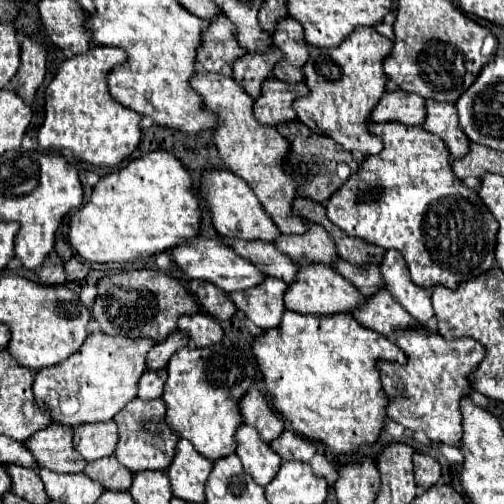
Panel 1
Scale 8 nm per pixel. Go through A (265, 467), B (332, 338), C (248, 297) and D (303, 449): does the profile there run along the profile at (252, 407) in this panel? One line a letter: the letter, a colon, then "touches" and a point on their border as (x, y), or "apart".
A: touches (257, 431)
B: touches (275, 410)
C: apart
D: touches (277, 436)

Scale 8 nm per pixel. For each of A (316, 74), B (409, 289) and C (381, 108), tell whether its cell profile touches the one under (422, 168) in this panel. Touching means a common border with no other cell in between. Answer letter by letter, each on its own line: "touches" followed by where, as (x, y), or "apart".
A: touches (376, 136)
B: touches (405, 267)
C: touches (396, 122)

